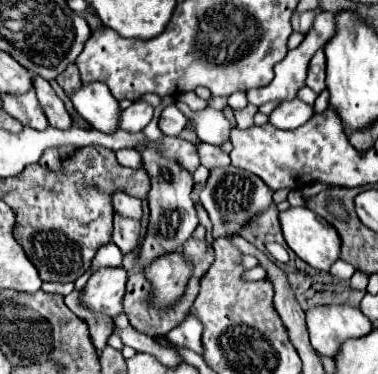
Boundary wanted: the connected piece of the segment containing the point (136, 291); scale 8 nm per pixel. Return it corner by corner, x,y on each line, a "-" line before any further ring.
143,272
131,275
126,283
125,296
123,296
123,310
129,316
129,322
135,330
147,336
163,336
173,326
181,324
193,306
193,300
199,292
199,278
191,278
185,290
185,296
179,300
177,306
167,310
157,310
145,304
147,296
147,280

